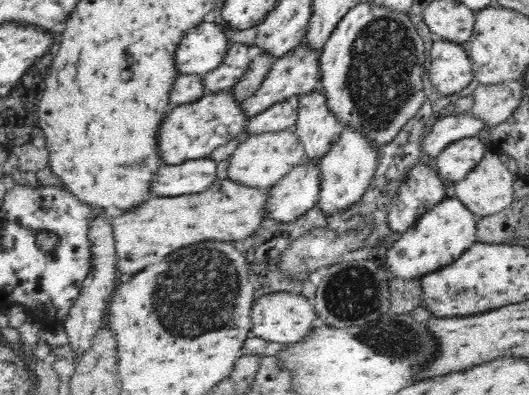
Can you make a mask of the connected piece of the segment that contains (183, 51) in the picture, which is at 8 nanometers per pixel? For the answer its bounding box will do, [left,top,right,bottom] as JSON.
[176,20,229,75]

